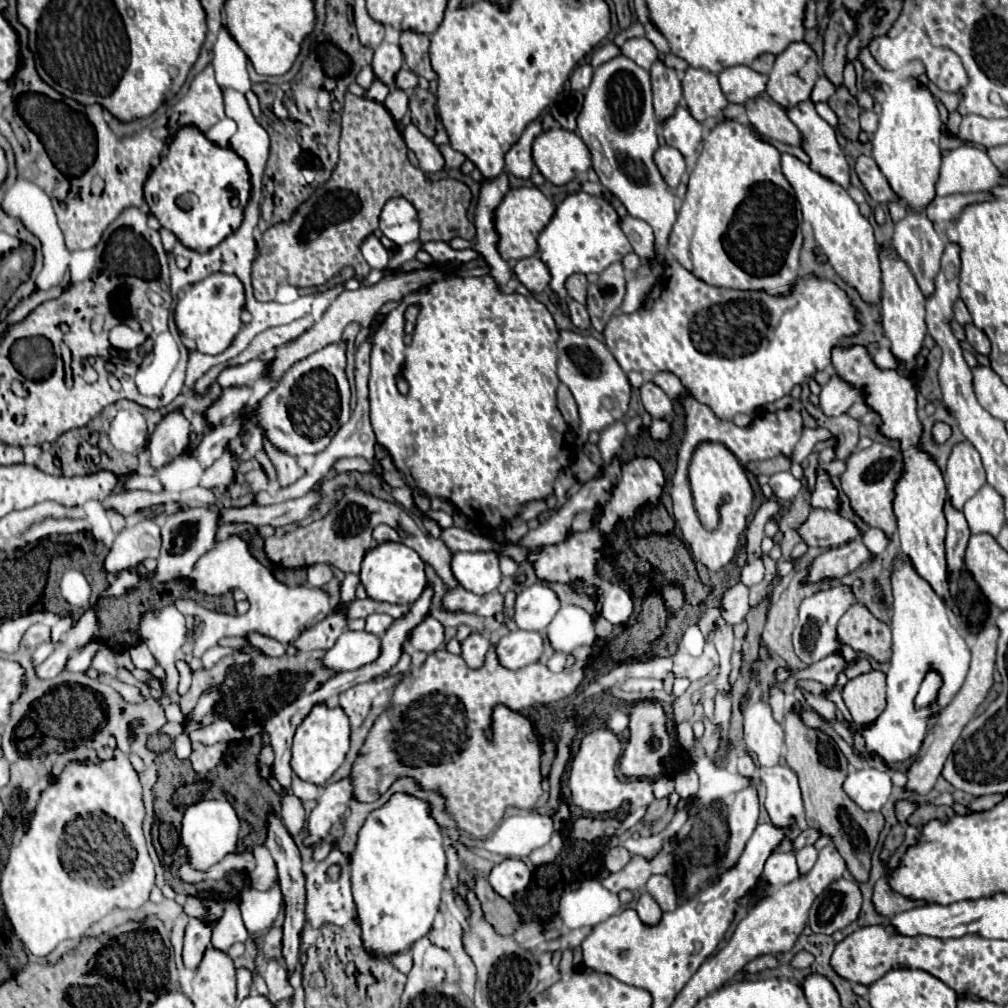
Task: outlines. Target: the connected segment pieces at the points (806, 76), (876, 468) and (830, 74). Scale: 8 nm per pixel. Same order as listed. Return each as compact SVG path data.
M795 42L781 52L769 74L765 94L785 110L809 100L817 82L817 54L805 42Z
M877 442L865 450L853 452L847 458L845 472L841 474L841 490L849 498L853 512L871 528L881 528L887 540L891 540L893 532L897 530L891 500L893 500L893 486L895 486L895 480L899 478L901 468L903 468L903 460L899 456L899 450Z
M847 10L833 12L827 32L825 32L825 56L823 56L823 72L831 80L835 88L843 84L843 66L845 66L845 52L847 42L857 32L855 18L849 16Z

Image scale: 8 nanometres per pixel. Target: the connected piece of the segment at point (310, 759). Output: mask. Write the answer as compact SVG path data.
M315 704L311 712L303 718L303 722L297 726L295 738L293 738L293 758L291 768L301 780L307 780L315 786L325 784L333 772L343 764L345 754L349 750L349 718L343 712L341 706L327 706L327 704Z

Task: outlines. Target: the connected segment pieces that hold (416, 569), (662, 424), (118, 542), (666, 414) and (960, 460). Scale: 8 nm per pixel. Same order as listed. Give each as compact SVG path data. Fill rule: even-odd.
M379 542L369 548L363 556L359 578L371 600L391 604L413 604L427 586L423 560L415 550L411 550L403 542Z
M653 420L649 426L649 436L653 440L663 440L669 436L669 432L671 432L671 428L669 428L669 422L665 422L665 420Z
M147 518L131 522L117 534L105 558L105 570L117 574L121 570L141 564L149 556L157 558L159 550L161 550L159 526Z
M645 382L641 386L641 400L643 400L645 410L653 418L665 418L665 420L671 418L671 414L673 414L673 402L669 400L669 396L661 388L655 388L655 384Z
M961 442L953 448L945 476L951 506L961 510L963 504L973 494L977 494L977 490L985 484L985 470L981 464L981 456L971 442Z

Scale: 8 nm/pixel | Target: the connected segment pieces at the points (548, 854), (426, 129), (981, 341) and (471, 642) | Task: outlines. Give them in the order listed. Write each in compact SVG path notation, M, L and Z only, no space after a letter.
M555 832L555 834L553 834L553 838L551 838L551 840L549 840L545 846L541 846L541 848L533 850L529 858L531 858L531 862L533 862L535 866L549 864L549 862L553 862L553 860L557 858L557 854L561 852L561 848L563 848L561 834L559 834L559 832Z
M415 88L411 98L409 98L409 108L411 108L411 120L413 124L425 134L427 138L435 136L435 124L437 124L437 112L435 112L435 98L423 90Z
M969 322L969 324L965 326L965 338L967 338L967 342L969 342L979 354L985 354L985 356L987 356L987 352L991 350L991 344L989 344L987 336L983 336L983 332L981 332L979 328L975 328L973 322Z
M471 632L463 642L461 642L461 656L467 662L469 668L479 668L483 666L483 658L489 650L489 640L479 634L479 632Z

